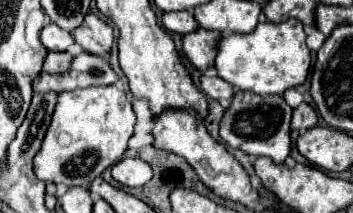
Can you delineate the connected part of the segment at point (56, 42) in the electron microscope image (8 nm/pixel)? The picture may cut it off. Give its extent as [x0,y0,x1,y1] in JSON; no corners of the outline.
[42,24,74,52]

